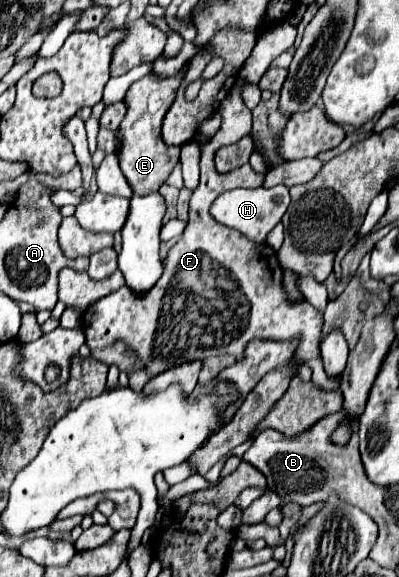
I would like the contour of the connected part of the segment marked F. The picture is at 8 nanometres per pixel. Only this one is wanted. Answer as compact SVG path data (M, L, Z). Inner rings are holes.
M238 85L220 104L222 127L208 145L202 145L200 183L190 199L190 219L182 239L168 251L164 259L164 273L146 293L134 293L128 285L98 299L82 313L82 329L90 349L106 349L124 341L136 357L144 363L150 377L156 377L172 367L188 361L202 361L214 355L234 355L242 361L244 349L252 339L290 341L298 339L294 361L312 369L312 383L326 391L338 391L342 377L326 375L320 359L322 313L308 301L296 305L286 303L282 293L282 269L268 245L250 245L242 233L218 223L210 215L210 207L220 193L248 187L254 189L264 183L264 177L254 173L250 165L218 173L214 167L214 153L222 145L240 141L252 131L252 113L240 97ZM174 277L174 293L170 289ZM220 279L220 287L218 287ZM174 353L174 363L172 363Z

